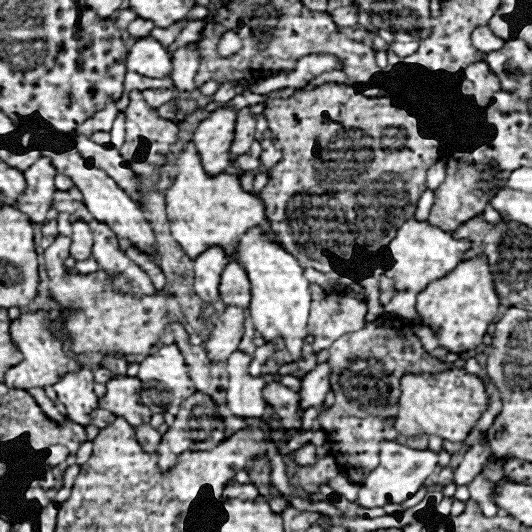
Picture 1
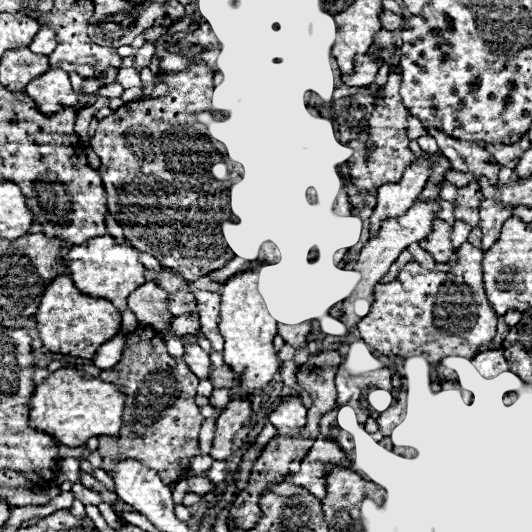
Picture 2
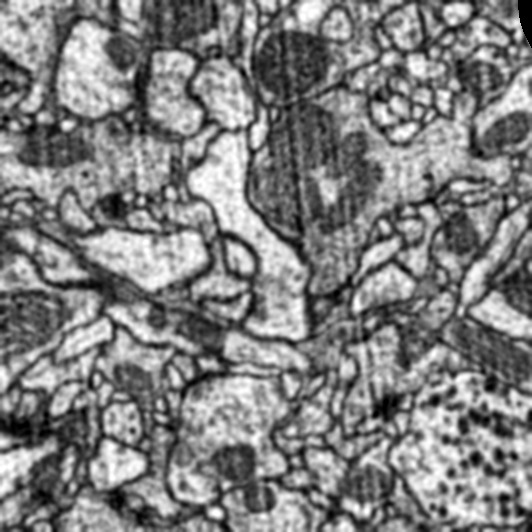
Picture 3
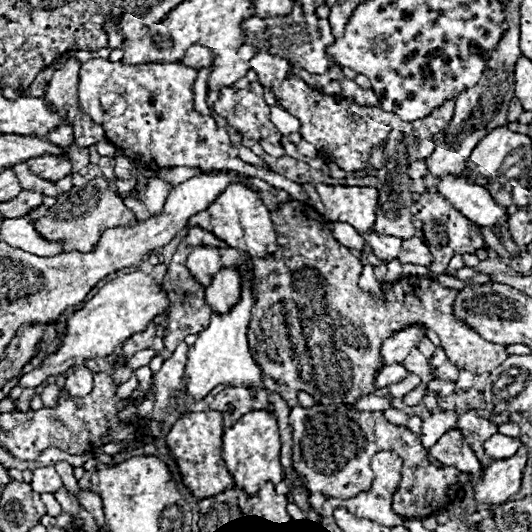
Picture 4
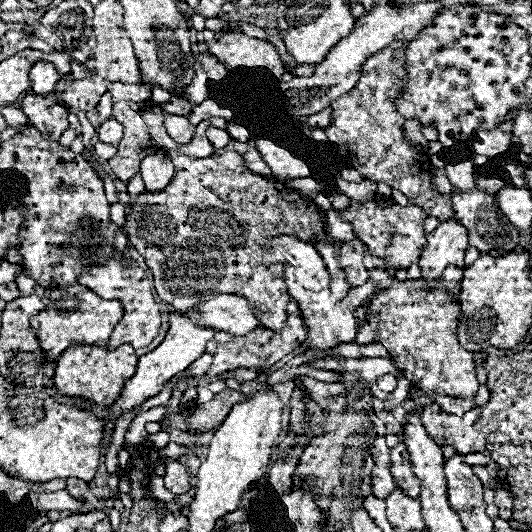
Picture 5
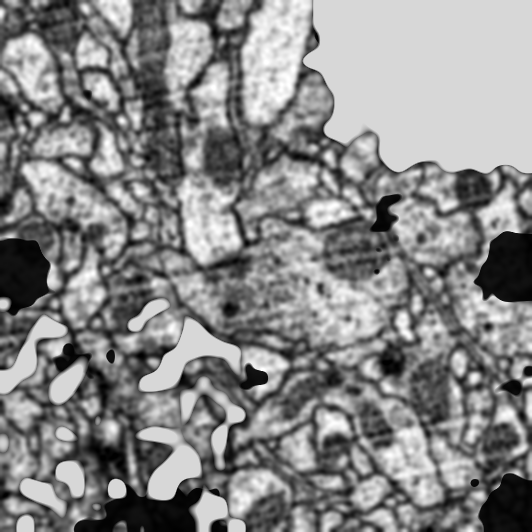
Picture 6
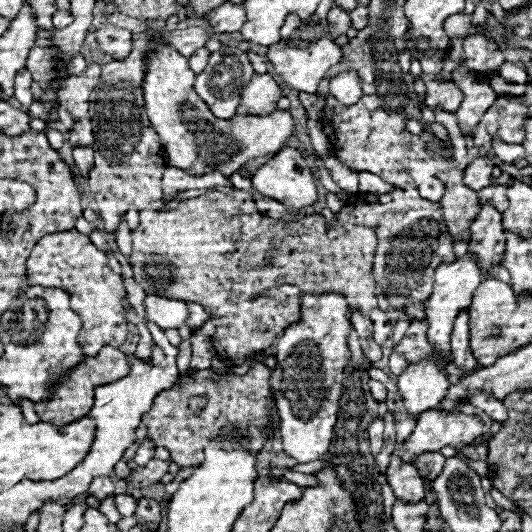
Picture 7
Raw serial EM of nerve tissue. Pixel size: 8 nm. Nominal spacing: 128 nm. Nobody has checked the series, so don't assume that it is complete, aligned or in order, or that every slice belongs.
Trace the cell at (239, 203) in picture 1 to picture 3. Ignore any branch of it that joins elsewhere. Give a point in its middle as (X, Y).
(281, 311)

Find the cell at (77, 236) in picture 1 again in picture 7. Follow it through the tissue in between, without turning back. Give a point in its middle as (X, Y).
(413, 241)

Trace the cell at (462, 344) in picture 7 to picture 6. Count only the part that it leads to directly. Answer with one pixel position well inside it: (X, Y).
(69, 258)

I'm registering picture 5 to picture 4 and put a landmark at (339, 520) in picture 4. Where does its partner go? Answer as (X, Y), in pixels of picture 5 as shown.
(3, 241)

